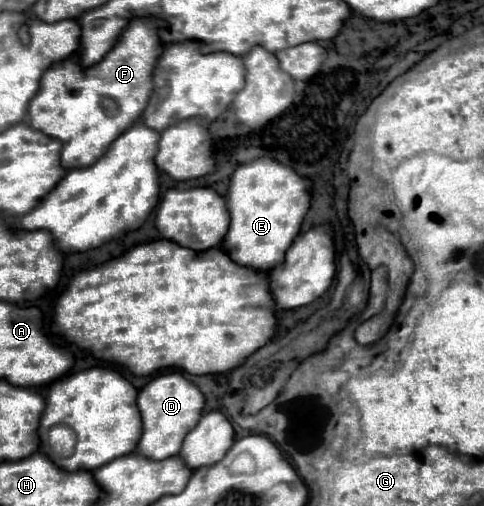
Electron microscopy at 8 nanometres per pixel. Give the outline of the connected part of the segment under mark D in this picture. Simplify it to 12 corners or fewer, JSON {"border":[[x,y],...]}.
{"border":[[180,372],[140,390],[136,452],[176,456],[206,398]]}

